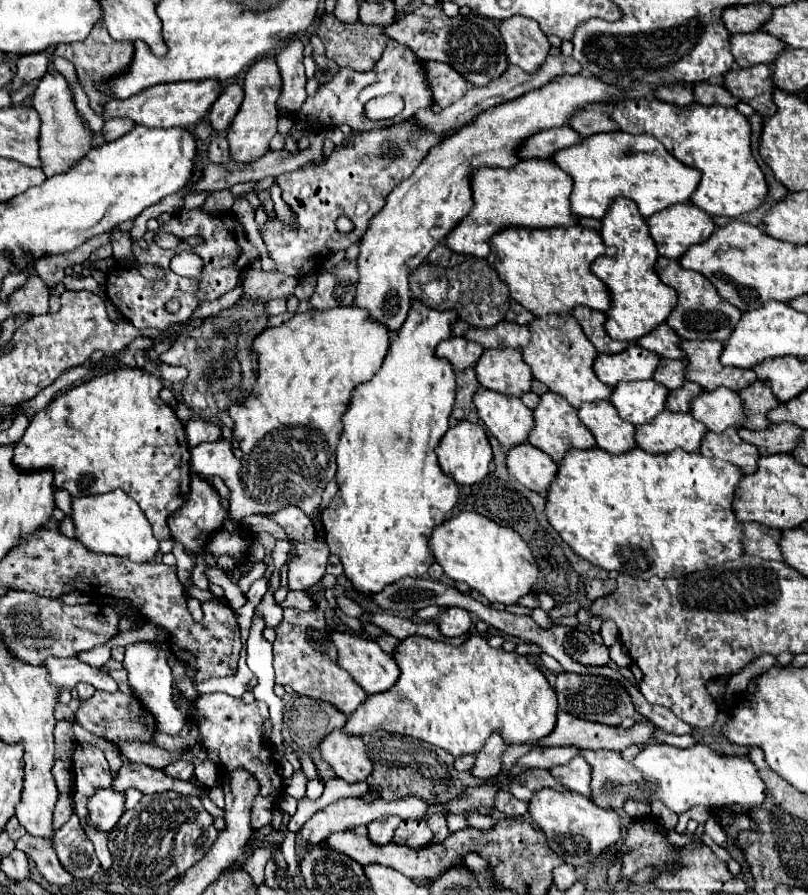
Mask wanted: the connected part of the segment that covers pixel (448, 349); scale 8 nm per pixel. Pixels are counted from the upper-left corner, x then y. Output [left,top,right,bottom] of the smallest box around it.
[436,337,484,371]

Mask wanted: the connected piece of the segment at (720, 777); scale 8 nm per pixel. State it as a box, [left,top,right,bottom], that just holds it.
[582,743,764,813]

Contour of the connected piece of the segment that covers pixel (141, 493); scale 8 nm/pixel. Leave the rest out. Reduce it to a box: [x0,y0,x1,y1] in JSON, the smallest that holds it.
[14,369,190,541]

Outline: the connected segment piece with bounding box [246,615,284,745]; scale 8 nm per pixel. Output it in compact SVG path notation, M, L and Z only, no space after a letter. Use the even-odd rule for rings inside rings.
M254 615L252 629L246 639L246 659L252 673L258 677L258 685L254 687L254 697L264 701L270 709L270 739L274 745L282 745L282 699L274 695L274 669L272 669L272 645L262 637L264 621Z

